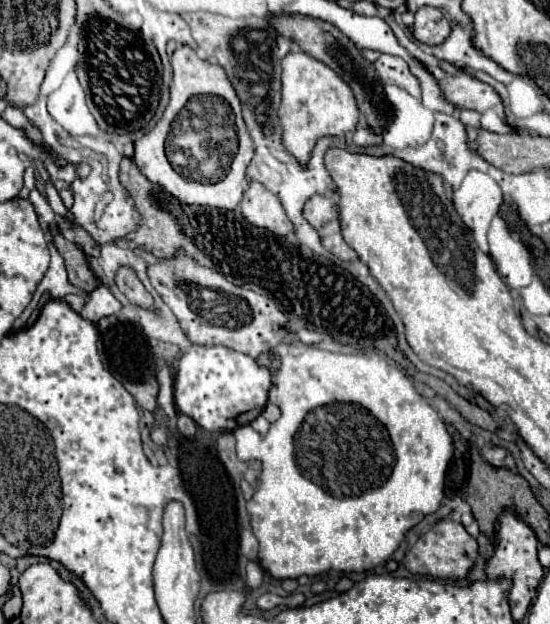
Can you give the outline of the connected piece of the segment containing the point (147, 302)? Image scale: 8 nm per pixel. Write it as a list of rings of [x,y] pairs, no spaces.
[[[121,268],[117,272],[117,286],[131,304],[141,306],[145,310],[155,310],[153,296],[145,290],[145,286],[139,282],[139,278],[135,276],[135,272],[131,268]]]

